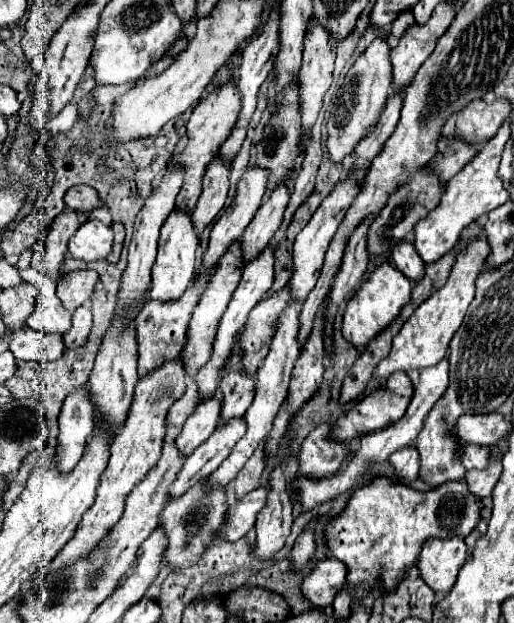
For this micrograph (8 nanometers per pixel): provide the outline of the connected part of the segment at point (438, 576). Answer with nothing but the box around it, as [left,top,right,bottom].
[417,539,469,595]

